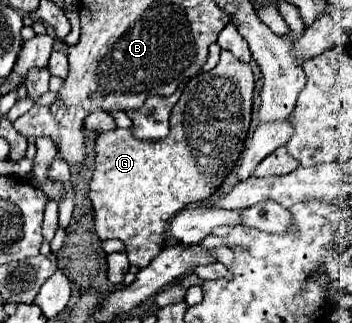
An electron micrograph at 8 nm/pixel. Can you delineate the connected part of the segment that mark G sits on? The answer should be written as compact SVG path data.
M223 49L221 59L215 69L199 73L193 77L177 105L171 111L171 131L165 139L159 141L141 141L133 137L133 127L113 129L97 137L95 147L95 173L91 181L91 203L95 211L95 233L101 239L121 239L125 243L127 257L131 265L149 265L153 257L163 247L163 235L169 227L169 221L177 211L185 209L189 203L207 199L233 169L247 129L251 123L251 105L253 105L253 71L249 63L239 61L231 51Z

